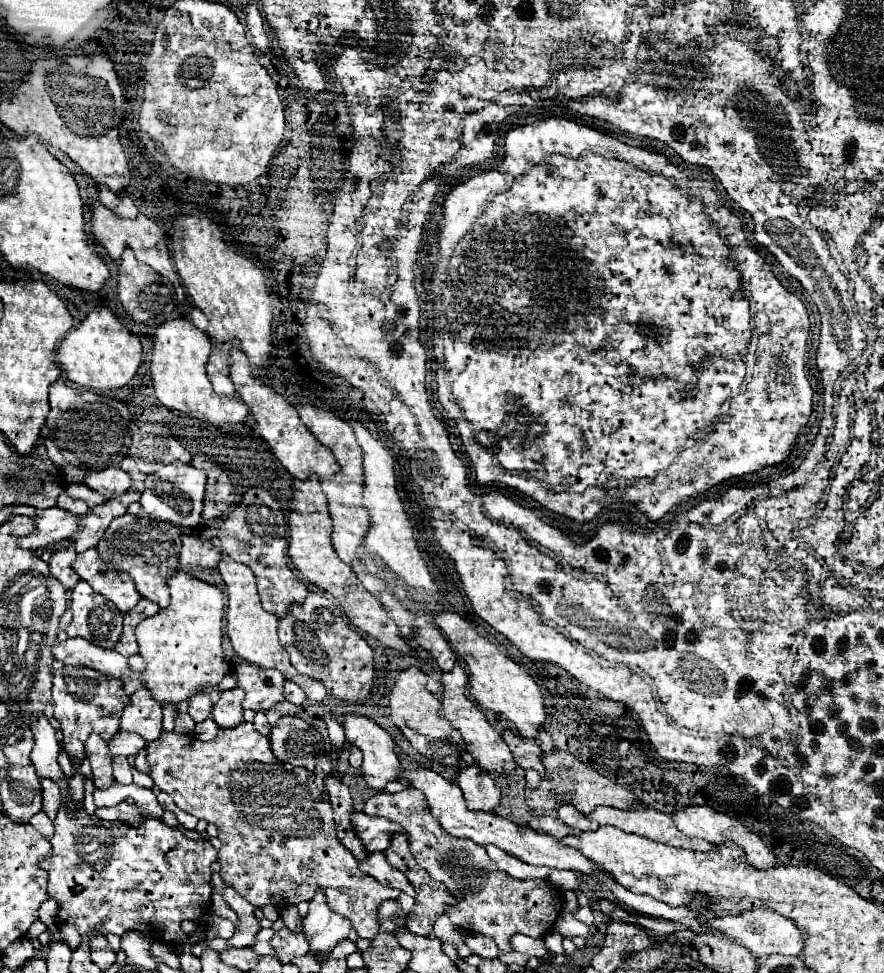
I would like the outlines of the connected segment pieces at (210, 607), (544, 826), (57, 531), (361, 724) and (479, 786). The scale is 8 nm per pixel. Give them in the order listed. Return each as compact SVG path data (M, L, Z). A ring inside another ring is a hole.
M175 573L169 579L169 591L169 607L139 623L135 637L139 643L139 655L147 661L141 681L159 703L177 705L189 701L199 687L215 689L227 675L223 657L225 597L219 587L187 573Z
M547 815L531 817L529 819L529 827L535 829L535 831L541 831L541 833L547 833L547 835L551 835L557 841L561 841L567 835L577 835L579 833L577 829L565 827L565 823L561 823L561 819L553 819L553 817L547 817Z
M59 507L43 509L43 511L39 511L39 515L35 519L35 527L37 529L31 535L21 539L21 543L19 543L21 547L41 549L41 547L67 539L69 535L79 531L79 515L59 509Z
M359 715L345 717L345 737L363 753L363 777L375 791L383 791L387 783L401 775L401 759L395 753L393 737L375 721Z
M467 767L459 773L455 783L461 787L461 791L467 799L467 807L471 811L493 813L499 807L501 791L497 789L493 779L485 771L479 771L477 775L473 775L473 773L469 773L469 767Z

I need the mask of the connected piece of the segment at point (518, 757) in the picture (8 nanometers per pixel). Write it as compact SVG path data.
M505 731L503 739L509 745L515 761L523 769L535 769L541 775L541 771L543 771L543 763L541 763L543 751L541 751L541 747L537 743L533 743L533 739L523 739L523 737L515 735L513 731Z

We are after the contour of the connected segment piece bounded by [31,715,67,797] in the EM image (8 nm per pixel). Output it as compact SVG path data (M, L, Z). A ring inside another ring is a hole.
M41 715L37 723L31 725L33 735L35 735L35 747L31 751L31 763L35 765L35 771L39 777L49 777L59 783L61 795L65 797L65 781L61 779L61 767L57 763L57 755L61 751L61 745L55 737L55 729L49 725L47 717Z

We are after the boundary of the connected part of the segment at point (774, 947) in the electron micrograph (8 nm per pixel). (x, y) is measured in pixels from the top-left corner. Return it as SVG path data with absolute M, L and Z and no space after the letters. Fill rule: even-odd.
M755 907L753 911L745 911L741 915L727 915L721 919L713 919L713 927L739 939L755 957L765 957L773 953L801 955L805 943L805 937L797 927L797 923L785 919L785 915L777 915L777 911L769 911L767 907Z

